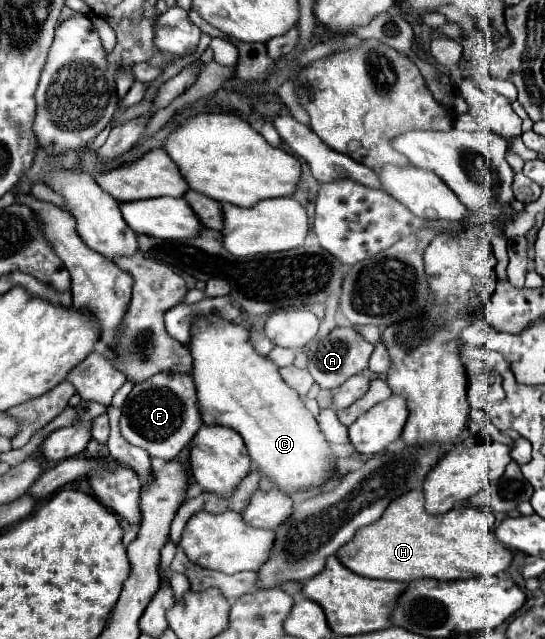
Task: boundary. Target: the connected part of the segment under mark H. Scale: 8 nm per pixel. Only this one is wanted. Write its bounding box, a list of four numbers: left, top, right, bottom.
[337,490,515,582]

